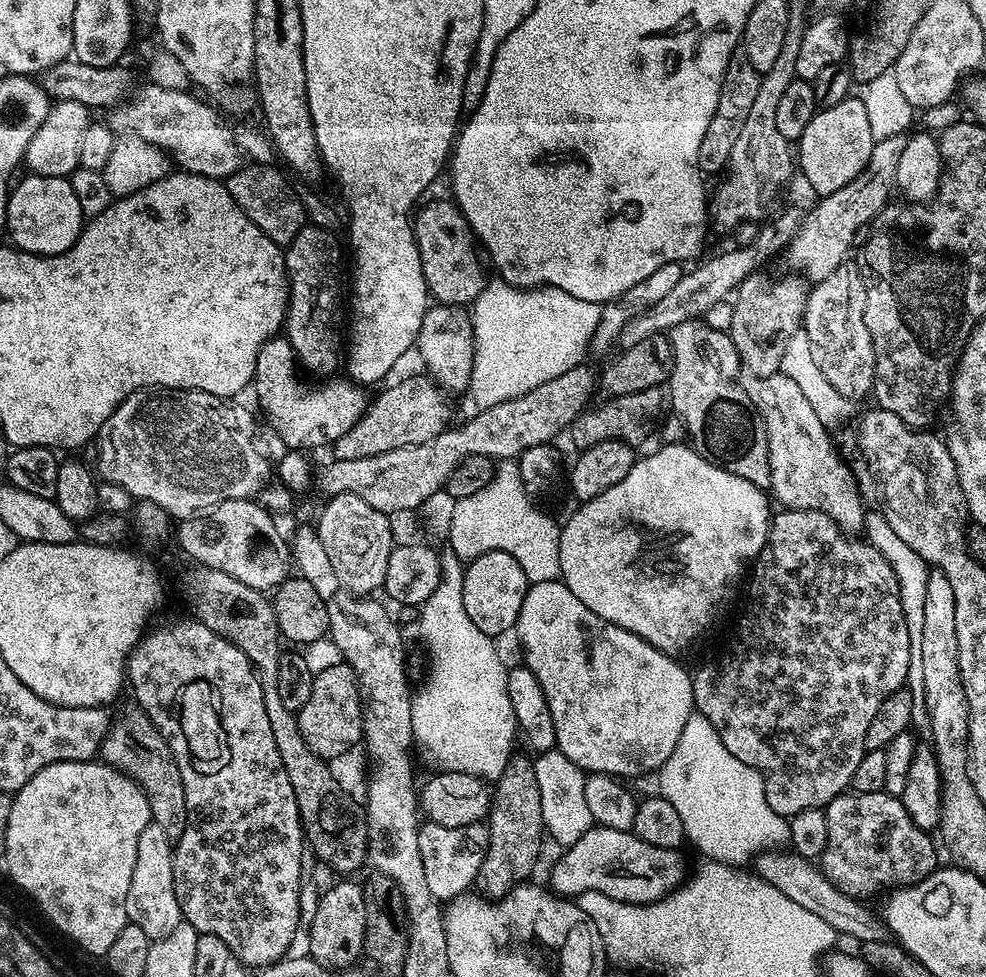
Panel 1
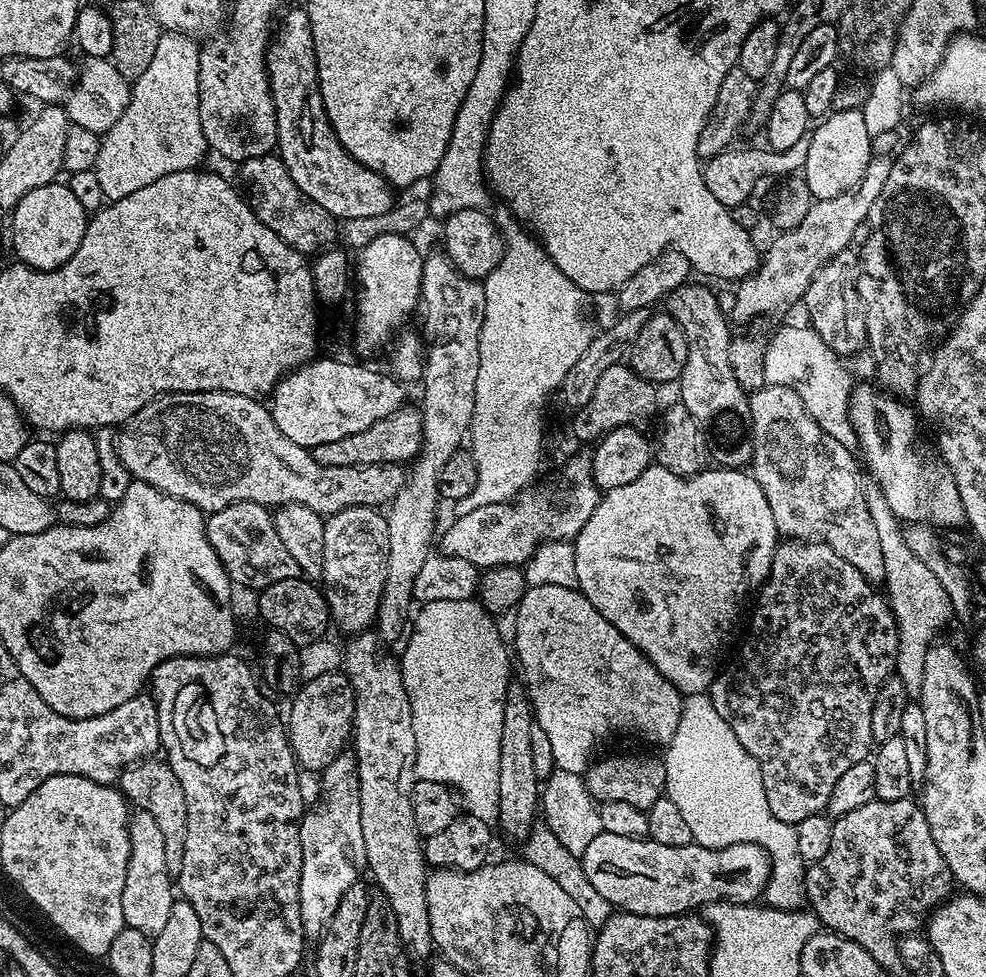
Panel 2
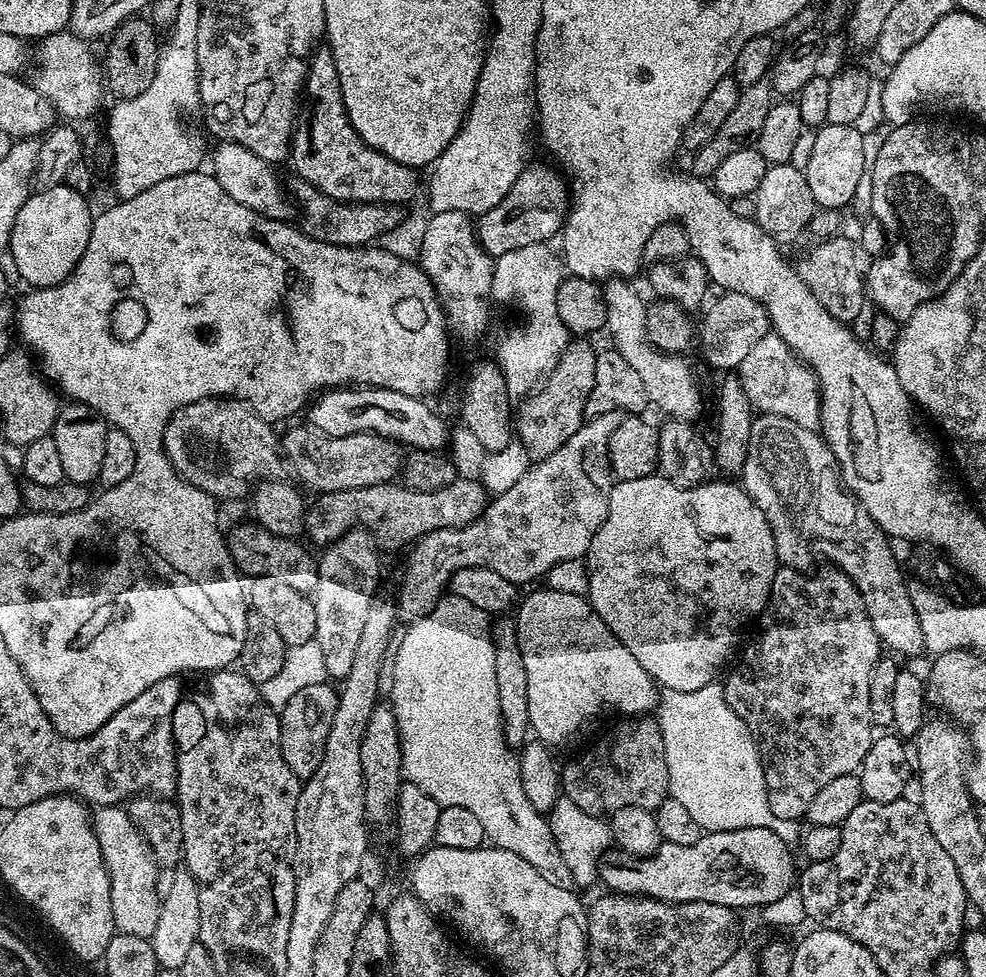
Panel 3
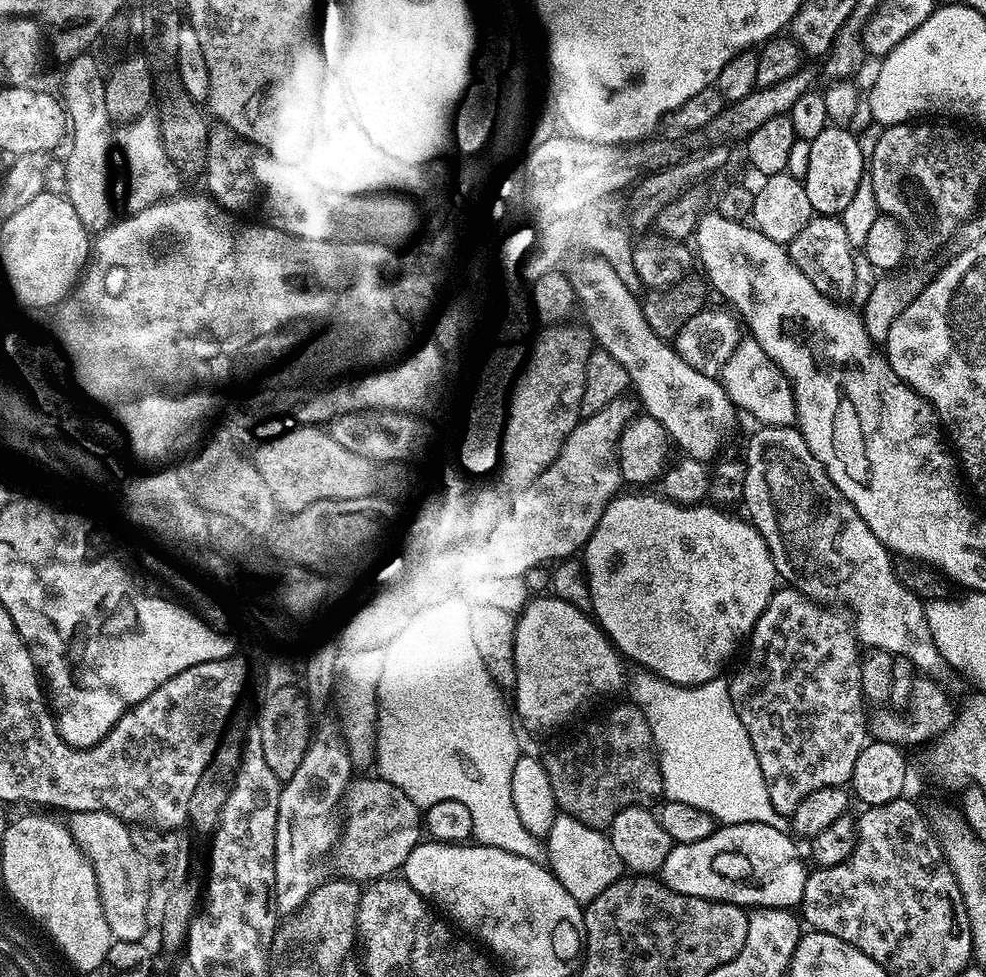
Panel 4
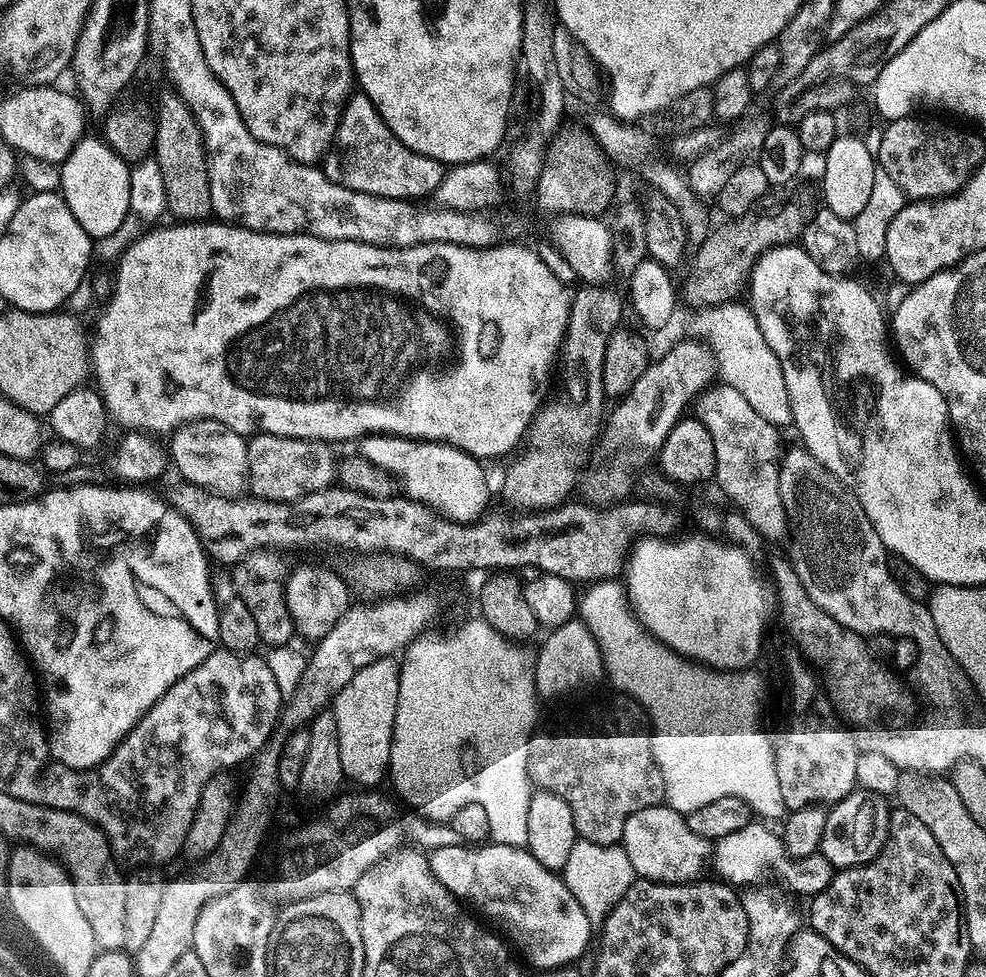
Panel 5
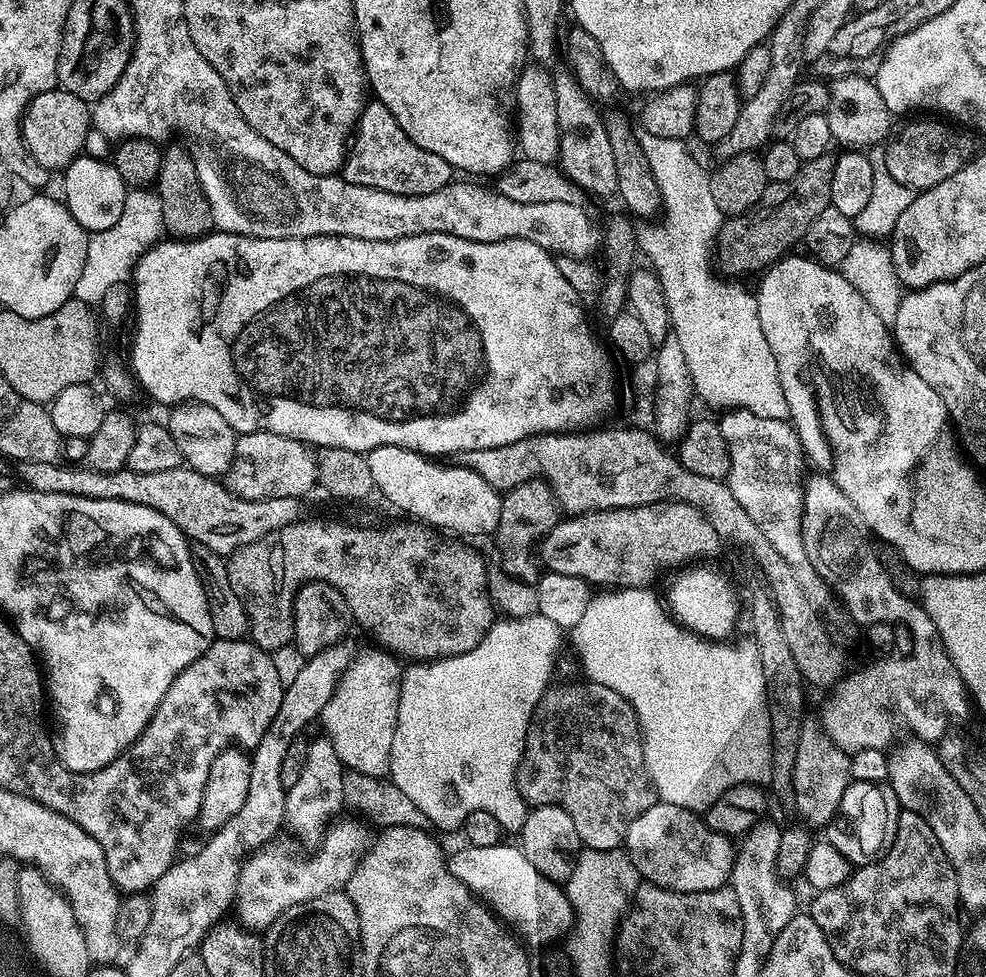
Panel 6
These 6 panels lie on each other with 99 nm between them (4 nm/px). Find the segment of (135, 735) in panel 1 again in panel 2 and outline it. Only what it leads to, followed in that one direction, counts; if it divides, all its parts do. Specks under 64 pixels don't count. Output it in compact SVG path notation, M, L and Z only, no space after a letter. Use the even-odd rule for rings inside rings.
M160 758L139 760L120 773L118 787L125 800L133 809L145 812L154 817L160 827L163 843L166 844L166 870L172 877L179 877L182 870L182 854L188 845L188 803L186 794L182 794L182 782L178 782L178 774Z

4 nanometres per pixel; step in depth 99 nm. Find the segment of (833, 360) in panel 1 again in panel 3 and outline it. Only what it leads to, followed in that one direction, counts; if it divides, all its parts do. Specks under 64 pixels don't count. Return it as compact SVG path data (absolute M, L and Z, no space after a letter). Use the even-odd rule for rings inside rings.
M844 234L830 236L827 239L821 239L814 243L812 249L801 258L798 263L798 271L802 282L822 302L822 306L834 318L845 322L853 322L860 316L860 311L866 304L866 276L862 271L862 264L856 261L858 257L858 248L855 243L852 244L844 237Z

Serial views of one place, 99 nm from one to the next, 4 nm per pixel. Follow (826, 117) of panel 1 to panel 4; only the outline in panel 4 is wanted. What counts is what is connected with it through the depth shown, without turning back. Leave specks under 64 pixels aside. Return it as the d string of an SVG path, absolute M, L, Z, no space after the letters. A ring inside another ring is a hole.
M827 126L810 142L809 166L802 177L806 195L813 213L822 216L840 216L857 203L860 183L866 180L866 152L860 149L857 133L847 127Z

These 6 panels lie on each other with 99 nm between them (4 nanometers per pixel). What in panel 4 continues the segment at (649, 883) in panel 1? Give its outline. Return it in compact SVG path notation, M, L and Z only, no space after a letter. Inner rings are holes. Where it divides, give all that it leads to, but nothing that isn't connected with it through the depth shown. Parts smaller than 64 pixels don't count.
M726 824L717 827L710 838L693 844L676 844L669 851L662 869L662 883L678 894L697 896L707 900L721 900L727 904L738 904L745 909L787 908L795 909L804 899L809 869L796 849L797 841L788 832L774 830L769 824Z

